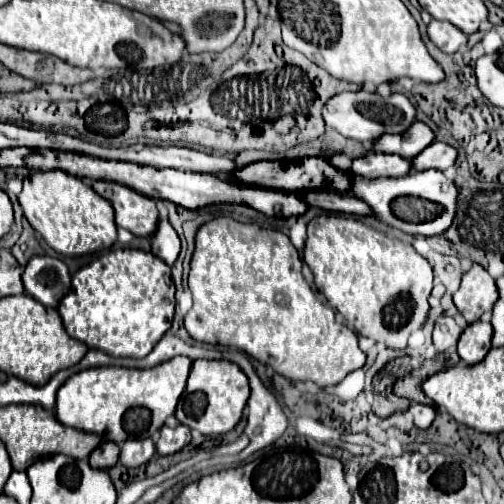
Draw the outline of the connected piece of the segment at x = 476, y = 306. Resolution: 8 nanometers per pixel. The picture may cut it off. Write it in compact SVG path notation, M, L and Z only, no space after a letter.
M475 263L463 275L461 287L453 295L453 303L457 305L459 313L467 319L467 323L473 323L481 319L483 313L491 311L495 301L497 301L495 279L481 265Z

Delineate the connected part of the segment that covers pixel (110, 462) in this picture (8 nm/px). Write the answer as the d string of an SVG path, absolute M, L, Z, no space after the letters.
M103 441L89 457L89 463L97 469L111 469L119 461L119 445L113 441Z

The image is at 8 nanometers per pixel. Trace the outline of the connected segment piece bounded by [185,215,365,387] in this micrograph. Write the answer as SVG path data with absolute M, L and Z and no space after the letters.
M223 215L207 221L197 231L191 259L189 289L193 293L193 307L185 315L187 333L195 341L211 345L235 345L289 379L313 381L319 387L337 385L347 373L363 367L365 353L357 345L357 335L339 323L335 311L307 285L301 265L297 249L281 231L265 229L255 223L239 223Z

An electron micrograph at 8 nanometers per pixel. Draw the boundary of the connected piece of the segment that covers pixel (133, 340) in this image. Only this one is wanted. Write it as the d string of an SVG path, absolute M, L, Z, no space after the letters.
M139 249L107 251L71 277L71 291L57 309L65 331L87 347L115 357L145 357L167 333L175 315L171 267Z

